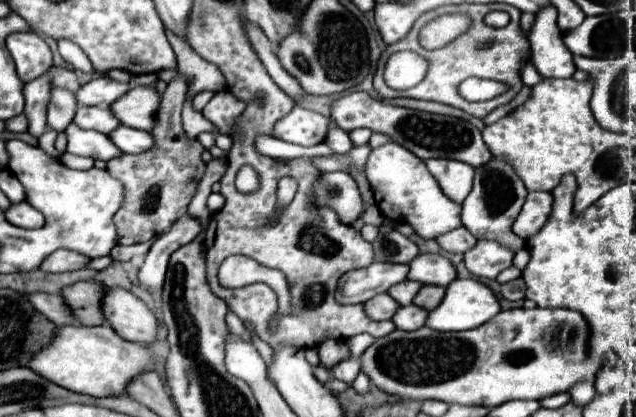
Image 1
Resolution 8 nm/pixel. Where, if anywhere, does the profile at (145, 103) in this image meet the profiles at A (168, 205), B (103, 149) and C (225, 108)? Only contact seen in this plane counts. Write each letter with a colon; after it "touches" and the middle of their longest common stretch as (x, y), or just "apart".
A: touches (156, 112)
B: apart
C: apart

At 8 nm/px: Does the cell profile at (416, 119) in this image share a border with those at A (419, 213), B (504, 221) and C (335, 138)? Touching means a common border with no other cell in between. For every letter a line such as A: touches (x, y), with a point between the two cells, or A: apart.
A: touches (408, 150)
B: touches (483, 164)
C: touches (339, 125)

